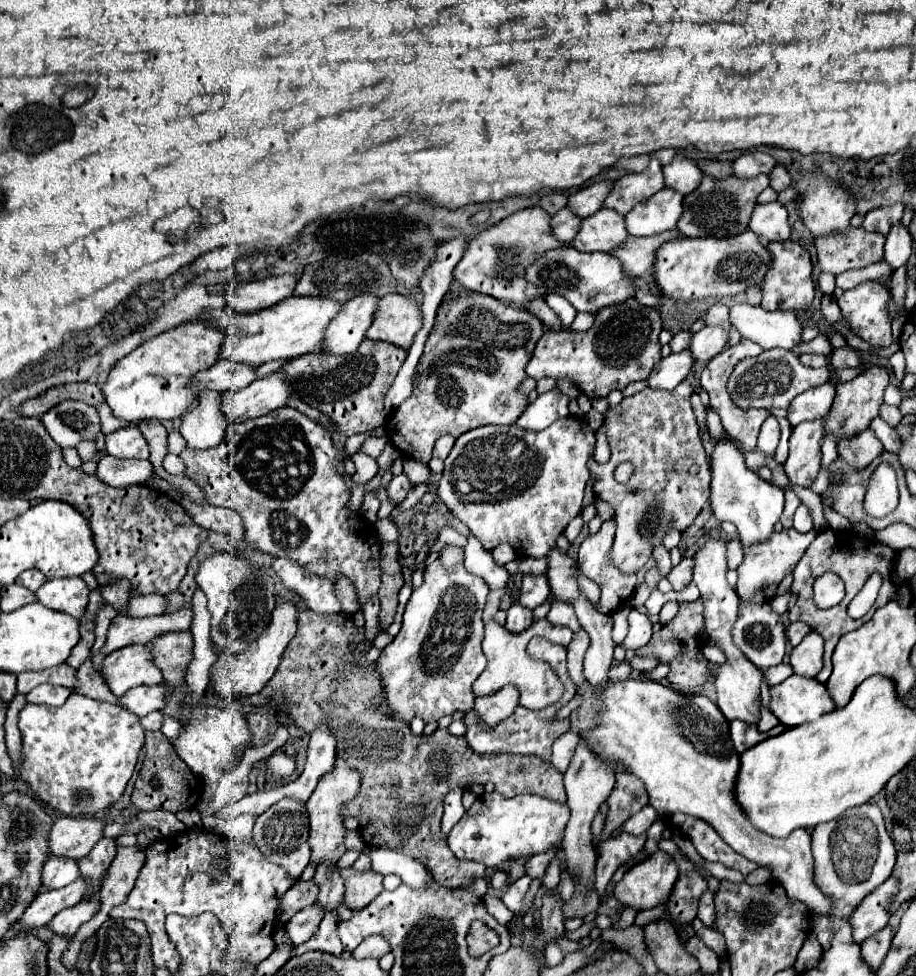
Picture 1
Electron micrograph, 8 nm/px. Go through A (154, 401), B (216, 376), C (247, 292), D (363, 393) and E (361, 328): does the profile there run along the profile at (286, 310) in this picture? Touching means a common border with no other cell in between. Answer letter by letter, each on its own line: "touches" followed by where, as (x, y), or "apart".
A: touches (216, 326)
B: touches (239, 362)
C: touches (261, 310)
D: touches (303, 354)
E: touches (328, 323)

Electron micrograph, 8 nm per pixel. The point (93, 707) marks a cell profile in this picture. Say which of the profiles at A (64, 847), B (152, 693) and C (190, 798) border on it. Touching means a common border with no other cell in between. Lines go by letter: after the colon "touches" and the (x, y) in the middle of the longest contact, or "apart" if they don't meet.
A: touches (76, 815)
B: touches (128, 710)
C: touches (143, 741)

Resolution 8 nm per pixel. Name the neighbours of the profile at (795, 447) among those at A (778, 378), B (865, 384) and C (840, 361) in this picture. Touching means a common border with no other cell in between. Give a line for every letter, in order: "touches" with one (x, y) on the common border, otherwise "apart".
A: apart
B: touches (824, 425)
C: apart

